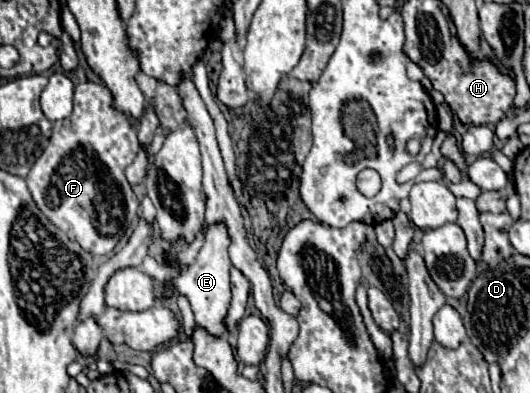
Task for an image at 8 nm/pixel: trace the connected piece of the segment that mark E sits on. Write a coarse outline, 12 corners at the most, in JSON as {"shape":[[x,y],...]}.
{"shape":[[225,223],[205,231],[187,271],[145,257],[143,271],[183,293],[197,325],[223,335],[231,301]]}

